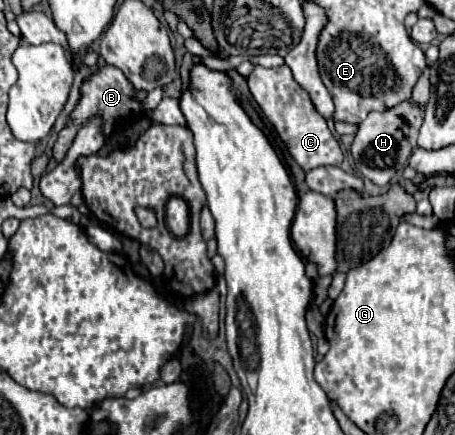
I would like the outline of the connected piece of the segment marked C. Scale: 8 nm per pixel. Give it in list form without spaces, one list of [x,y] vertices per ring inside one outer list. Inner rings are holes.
[[[257,65],[251,71],[251,75],[247,77],[247,83],[249,83],[249,91],[255,97],[255,101],[259,103],[261,111],[273,123],[275,131],[279,133],[281,141],[287,145],[293,159],[305,171],[315,169],[319,165],[339,165],[343,161],[343,153],[341,153],[337,139],[331,135],[325,119],[315,111],[307,91],[303,91],[303,87],[299,87],[299,83],[295,83],[291,69],[287,65],[273,67],[273,69],[265,69],[265,67]]]

